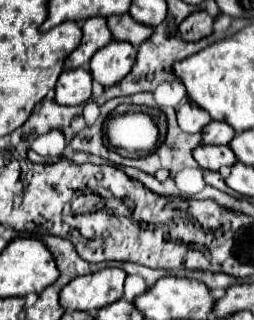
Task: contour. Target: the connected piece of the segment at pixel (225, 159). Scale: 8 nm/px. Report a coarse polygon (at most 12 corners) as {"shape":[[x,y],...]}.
{"shape":[[201,145],[193,157],[203,169],[221,171],[237,163],[235,153],[223,147]]}

